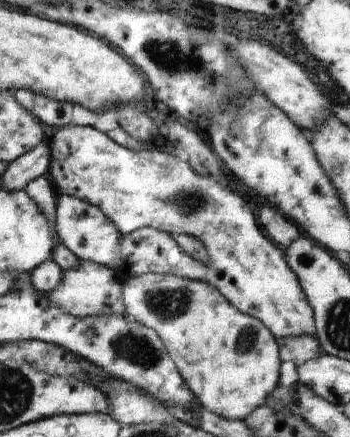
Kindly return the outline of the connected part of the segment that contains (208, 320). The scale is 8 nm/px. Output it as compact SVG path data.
M147 273L134 277L130 276L129 280L123 283L123 295L126 315L133 317L140 323L144 323L146 327L149 327L160 335L161 342L164 343L168 353L179 367L180 373L183 375L187 386L194 394L196 403L213 411L213 414L221 415L223 418L239 419L243 421L245 417L257 410L257 406L261 406L263 402L267 401L267 398L272 394L272 390L277 388L279 366L281 366L281 360L279 360L279 351L281 348L277 348L277 342L275 342L275 336L272 334L272 331L270 331L260 319L255 318L253 315L244 314L244 311L241 311L237 306L230 303L216 287L206 280L189 280L178 277L177 275L161 273Z

